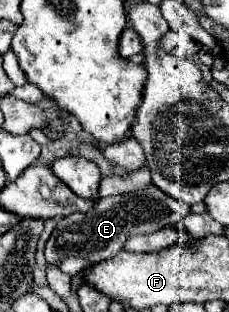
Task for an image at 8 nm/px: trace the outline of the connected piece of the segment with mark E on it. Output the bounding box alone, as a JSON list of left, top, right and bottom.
[46,184,190,276]

